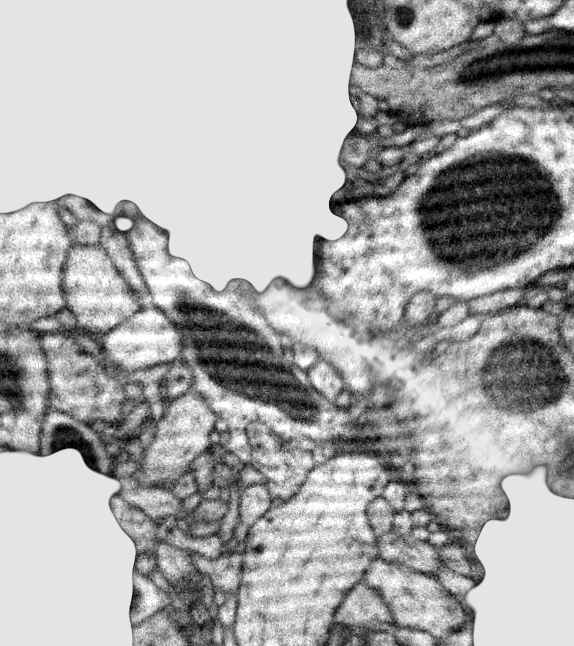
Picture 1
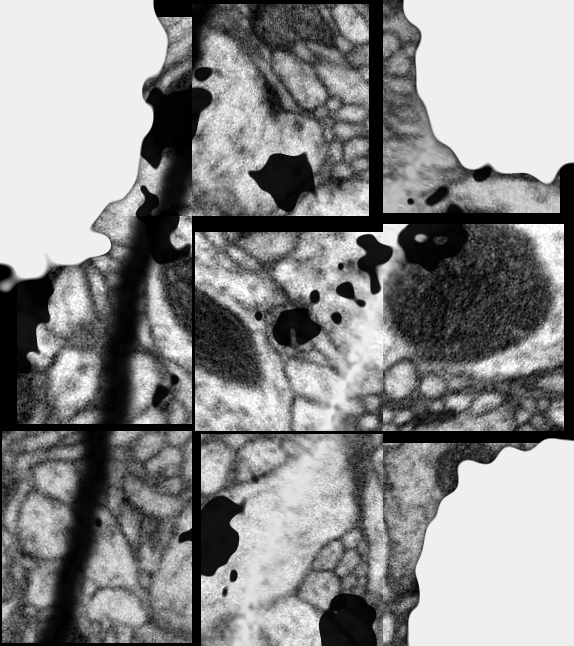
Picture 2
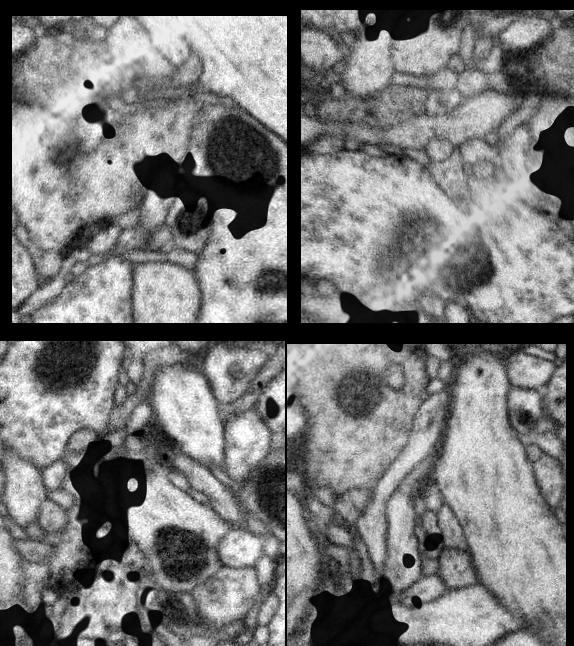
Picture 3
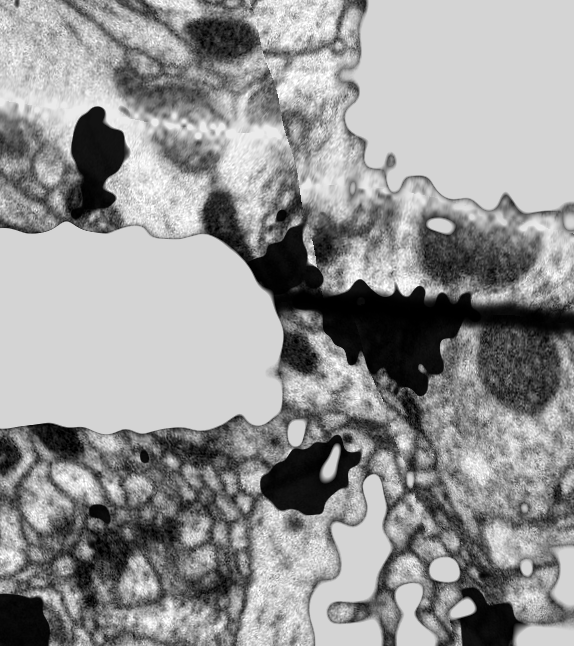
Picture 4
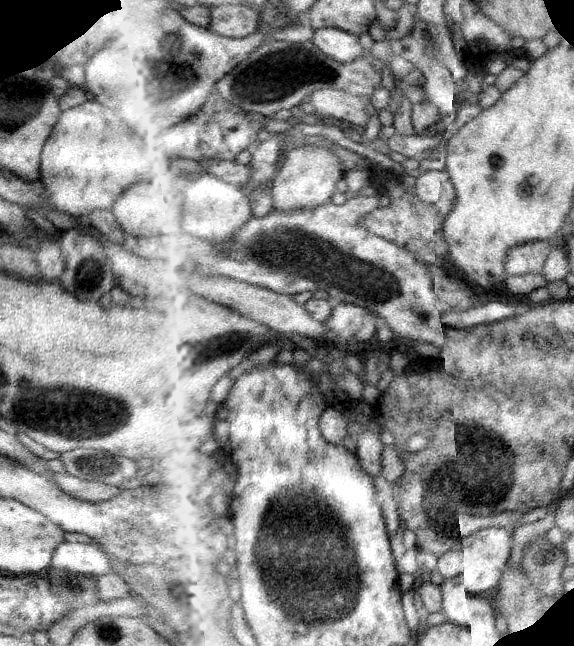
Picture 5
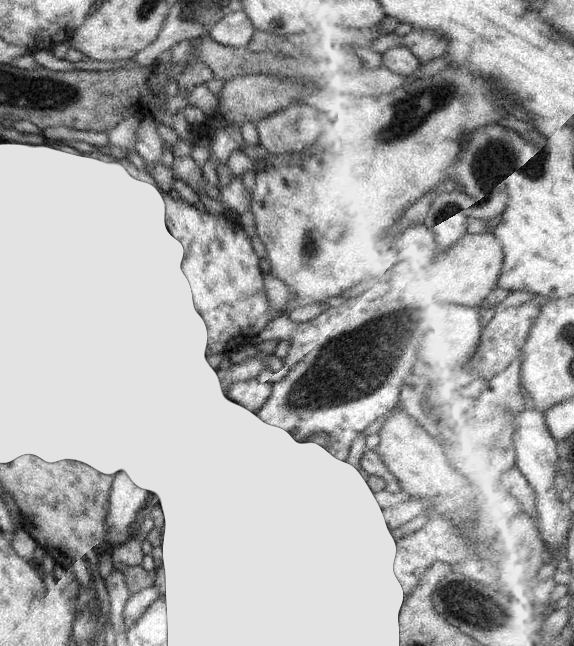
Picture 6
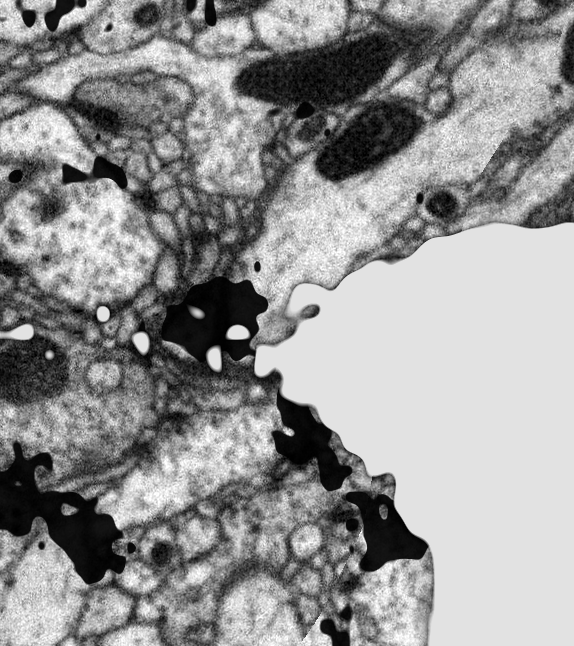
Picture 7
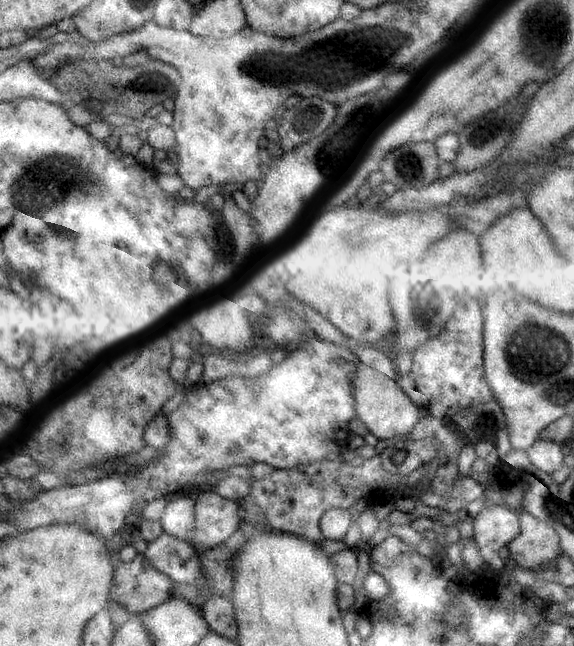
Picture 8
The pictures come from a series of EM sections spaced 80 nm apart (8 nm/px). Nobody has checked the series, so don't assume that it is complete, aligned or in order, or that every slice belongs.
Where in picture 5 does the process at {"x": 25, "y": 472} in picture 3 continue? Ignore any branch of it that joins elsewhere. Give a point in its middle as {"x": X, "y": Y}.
{"x": 431, "y": 189}

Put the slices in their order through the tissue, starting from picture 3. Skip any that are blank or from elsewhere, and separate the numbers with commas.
3, 2, 6, 1, 5, 4, 8, 7

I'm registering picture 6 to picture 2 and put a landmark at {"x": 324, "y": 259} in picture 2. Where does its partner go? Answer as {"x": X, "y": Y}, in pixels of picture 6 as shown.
{"x": 248, "y": 295}

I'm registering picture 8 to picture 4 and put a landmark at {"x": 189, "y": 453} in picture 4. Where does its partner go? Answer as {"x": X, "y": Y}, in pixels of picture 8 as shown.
{"x": 390, "y": 501}

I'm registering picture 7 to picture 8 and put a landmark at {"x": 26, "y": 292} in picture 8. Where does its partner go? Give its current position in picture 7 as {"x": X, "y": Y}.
{"x": 5, "y": 286}

